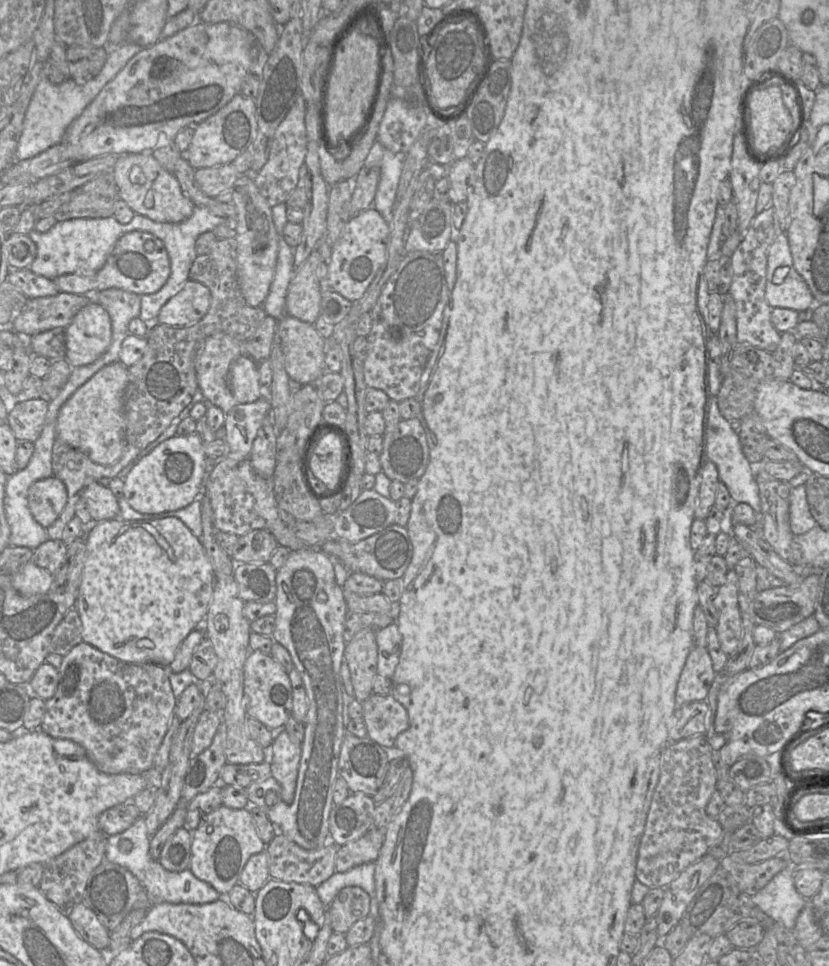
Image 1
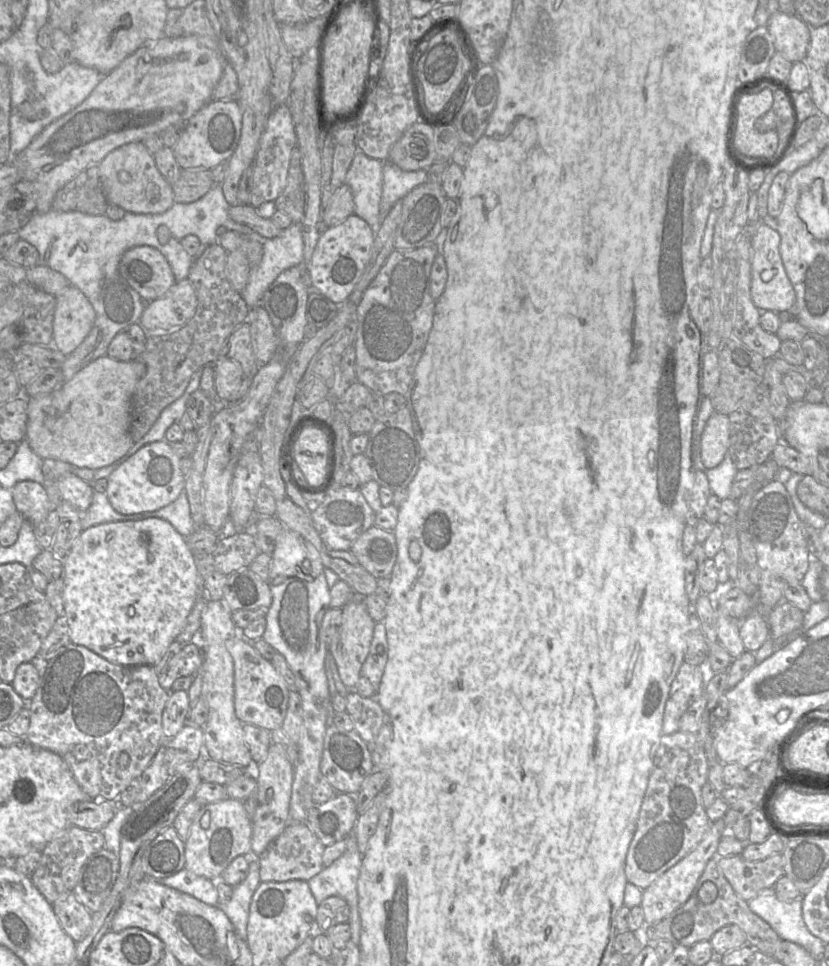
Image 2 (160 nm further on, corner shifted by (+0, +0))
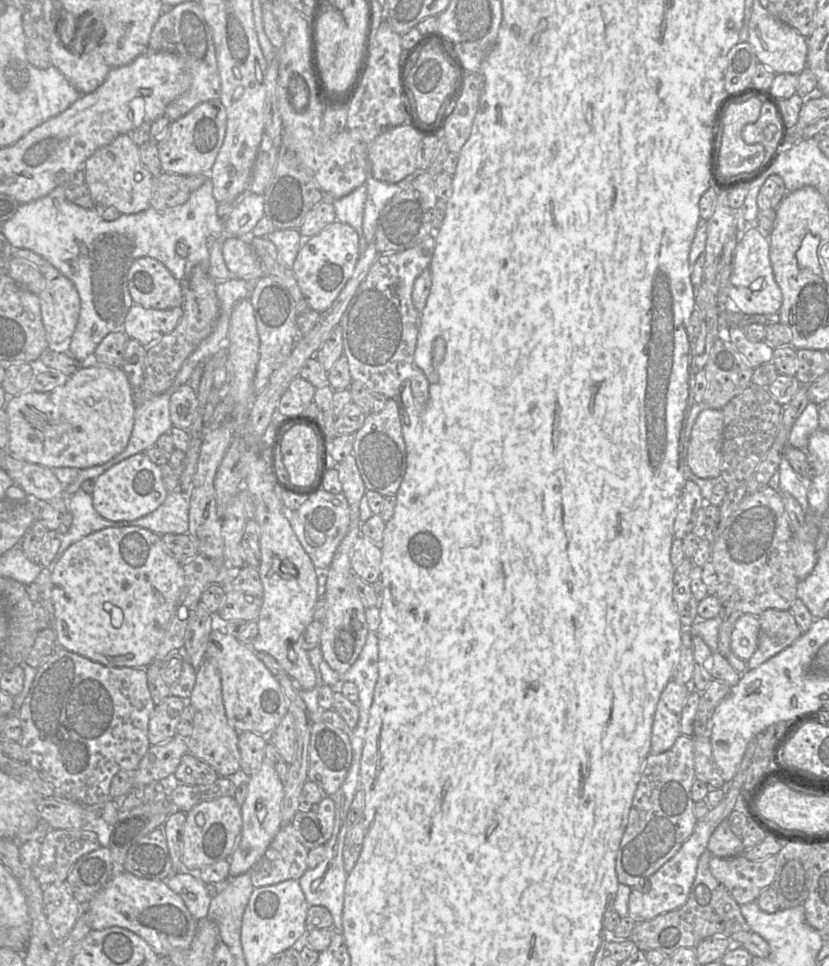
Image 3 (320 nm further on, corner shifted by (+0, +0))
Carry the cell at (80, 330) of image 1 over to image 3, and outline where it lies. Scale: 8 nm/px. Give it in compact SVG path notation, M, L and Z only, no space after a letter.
M13 248L11 257L24 259L34 264L46 280L46 286L39 294L42 323L49 345L65 343L75 331L80 313L80 297L74 284L37 253L24 248Z

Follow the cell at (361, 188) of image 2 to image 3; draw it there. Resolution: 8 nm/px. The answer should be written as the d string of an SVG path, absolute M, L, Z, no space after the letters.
M363 184L350 194L333 200L336 221L352 226L359 234L360 256L368 245L362 230L364 207L367 199L367 188Z

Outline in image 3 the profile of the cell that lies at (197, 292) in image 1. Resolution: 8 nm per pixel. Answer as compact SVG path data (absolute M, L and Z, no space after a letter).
M133 304L126 315L123 331L127 338L149 347L169 334L177 326L182 314L182 306L159 310Z

